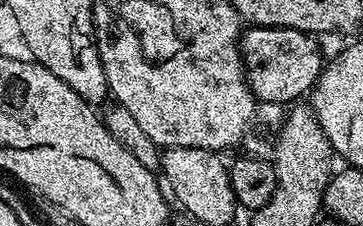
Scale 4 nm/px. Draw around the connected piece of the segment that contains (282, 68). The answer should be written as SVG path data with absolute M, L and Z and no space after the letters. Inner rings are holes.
M249 27L241 35L239 46L248 85L261 105L288 106L307 97L326 63L319 39L313 33L293 28Z

